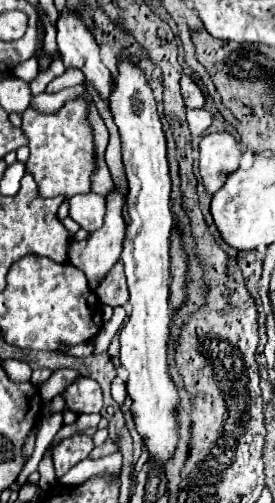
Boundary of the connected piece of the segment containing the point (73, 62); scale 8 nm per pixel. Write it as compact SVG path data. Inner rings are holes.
M60 16L58 24L58 52L68 68L80 68L84 72L84 84L92 84L98 96L108 102L112 94L112 74L100 60L98 44L88 32L80 16Z

